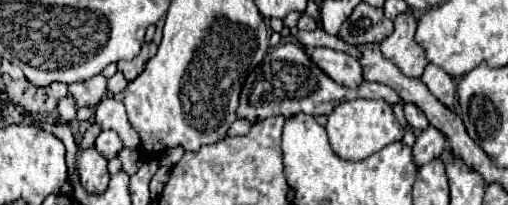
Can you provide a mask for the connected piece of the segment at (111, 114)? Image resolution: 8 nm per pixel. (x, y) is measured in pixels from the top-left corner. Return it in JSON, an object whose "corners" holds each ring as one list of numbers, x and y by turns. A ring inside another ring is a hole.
{"corners":[[103,98,95,110,95,124,101,130,107,130,107,128,115,130,127,148,139,146,139,136,135,134,135,130,131,130,131,124,127,122,125,106,121,102,113,98]]}

